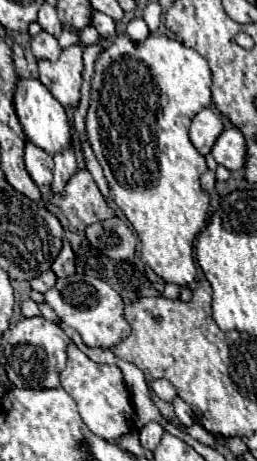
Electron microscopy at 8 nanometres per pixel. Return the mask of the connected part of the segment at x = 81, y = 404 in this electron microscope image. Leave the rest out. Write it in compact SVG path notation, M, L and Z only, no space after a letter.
M70 342L68 344L68 364L66 364L64 372L60 374L60 384L74 398L82 420L96 436L100 436L108 442L114 442L120 436L128 434L136 412L134 412L132 400L130 400L130 392L124 384L122 372L116 364L112 364L112 366L96 364L84 352L80 352L74 342Z

